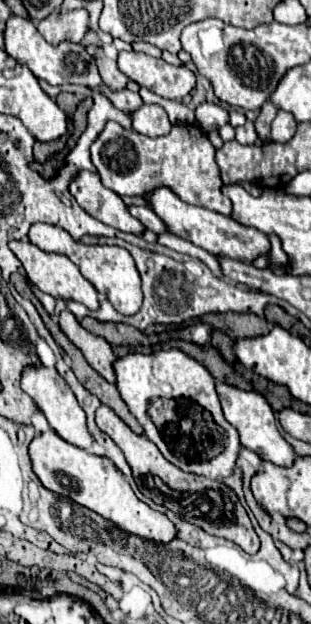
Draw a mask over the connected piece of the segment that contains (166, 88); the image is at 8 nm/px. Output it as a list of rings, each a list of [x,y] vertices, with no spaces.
[[[119,52],[117,64],[129,80],[169,100],[183,100],[195,88],[195,72],[187,66],[171,66],[143,52]]]

